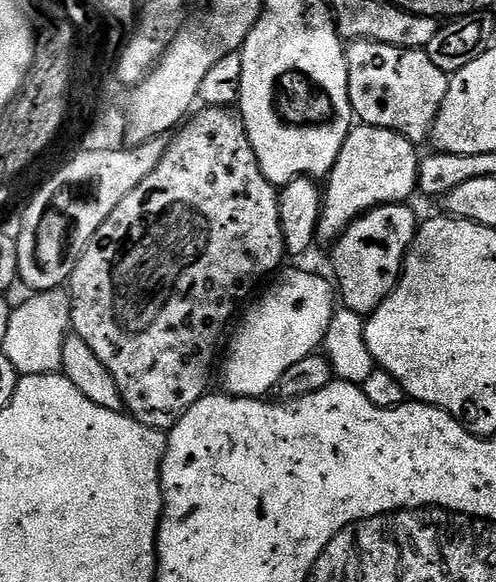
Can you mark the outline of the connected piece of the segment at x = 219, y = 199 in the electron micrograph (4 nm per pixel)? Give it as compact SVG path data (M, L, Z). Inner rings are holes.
M204 106L171 137L162 162L158 162L158 166L154 168L154 174L150 174L150 178L146 178L137 188L130 190L130 194L126 194L126 198L122 198L122 202L118 202L114 214L110 214L110 218L106 218L106 222L102 222L98 234L94 234L94 238L90 238L86 250L80 256L78 266L72 271L70 281L72 323L70 328L75 335L81 336L88 343L90 350L94 350L94 354L98 354L102 366L106 366L106 370L110 370L114 382L118 382L128 415L151 428L171 430L182 418L182 414L186 414L186 410L190 410L190 406L194 406L194 402L198 402L209 391L208 383L212 380L212 363L215 360L217 363L218 360L216 347L220 344L220 335L223 334L228 319L232 315L234 315L233 317L237 315L236 307L239 306L240 299L263 276L271 277L277 271L275 268L283 260L286 260L286 253L282 238L280 194L277 185L270 183L262 174L262 170L258 166L258 158L250 146L250 138L244 129L244 122L239 115L232 108Z

